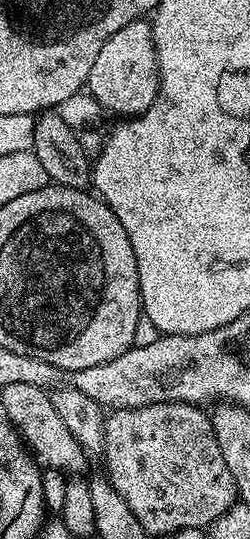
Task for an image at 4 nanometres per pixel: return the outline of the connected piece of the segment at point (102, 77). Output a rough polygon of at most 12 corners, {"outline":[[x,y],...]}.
{"outline":[[146,19],[121,26],[85,85],[104,113],[139,116],[159,93]]}

